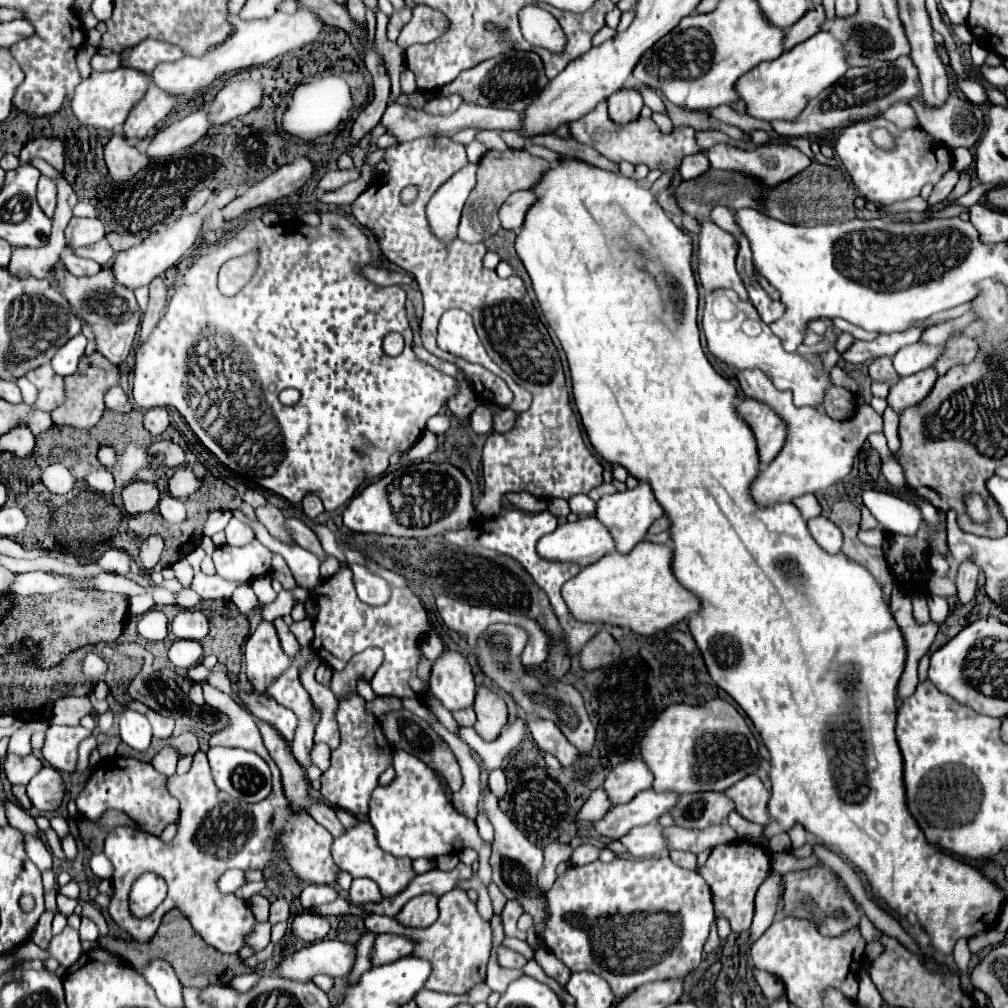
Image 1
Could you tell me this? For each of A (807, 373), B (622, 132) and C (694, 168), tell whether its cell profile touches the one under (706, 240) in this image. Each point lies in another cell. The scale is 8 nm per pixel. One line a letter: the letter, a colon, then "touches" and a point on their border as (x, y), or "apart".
A: touches (728, 289)
B: touches (700, 228)
C: apart

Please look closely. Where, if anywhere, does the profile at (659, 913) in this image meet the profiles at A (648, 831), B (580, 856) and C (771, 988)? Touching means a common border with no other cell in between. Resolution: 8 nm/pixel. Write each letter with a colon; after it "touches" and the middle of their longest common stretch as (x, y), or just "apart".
A: touches (647, 857)
B: touches (584, 864)
C: apart

